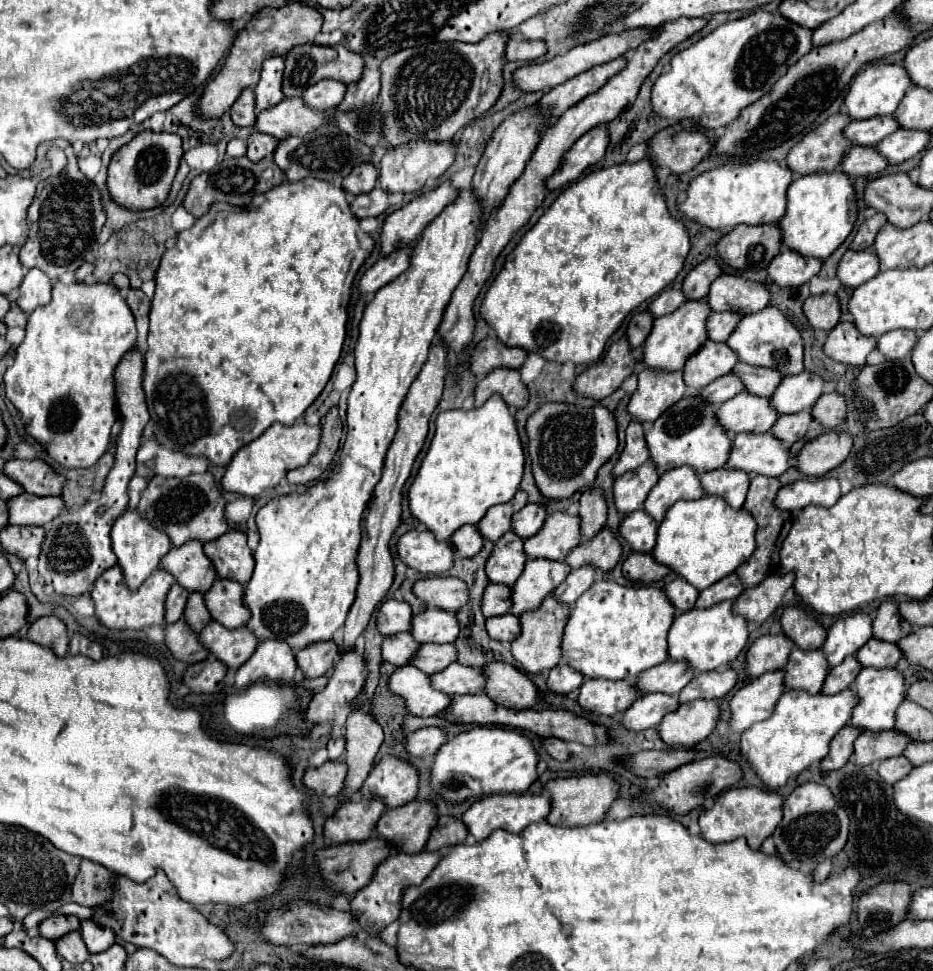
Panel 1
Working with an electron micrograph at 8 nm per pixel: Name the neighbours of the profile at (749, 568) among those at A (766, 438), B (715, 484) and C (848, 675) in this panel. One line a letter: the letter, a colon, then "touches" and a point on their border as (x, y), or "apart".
A: touches (764, 475)
B: touches (747, 491)
C: apart

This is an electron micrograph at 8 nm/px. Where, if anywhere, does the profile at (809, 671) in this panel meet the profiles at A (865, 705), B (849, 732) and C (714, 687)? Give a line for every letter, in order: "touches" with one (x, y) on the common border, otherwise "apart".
A: apart
B: apart
C: apart

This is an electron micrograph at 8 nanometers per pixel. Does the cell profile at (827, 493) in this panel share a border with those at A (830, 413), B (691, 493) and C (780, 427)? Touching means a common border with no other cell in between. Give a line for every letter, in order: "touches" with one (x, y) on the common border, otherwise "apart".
A: apart
B: apart
C: apart

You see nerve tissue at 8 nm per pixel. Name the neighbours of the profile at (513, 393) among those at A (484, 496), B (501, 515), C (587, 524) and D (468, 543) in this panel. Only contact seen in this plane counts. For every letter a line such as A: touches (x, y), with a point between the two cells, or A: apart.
A: touches (502, 399)
B: apart
C: apart
D: apart

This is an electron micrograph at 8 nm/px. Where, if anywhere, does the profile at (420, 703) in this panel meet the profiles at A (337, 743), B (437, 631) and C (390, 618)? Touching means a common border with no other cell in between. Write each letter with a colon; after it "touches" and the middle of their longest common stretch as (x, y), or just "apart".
A: apart
B: apart
C: apart

